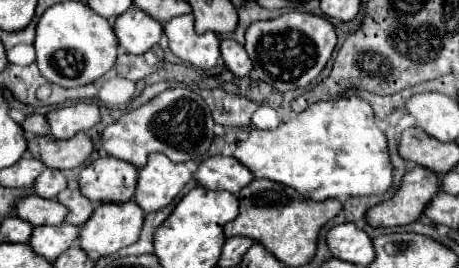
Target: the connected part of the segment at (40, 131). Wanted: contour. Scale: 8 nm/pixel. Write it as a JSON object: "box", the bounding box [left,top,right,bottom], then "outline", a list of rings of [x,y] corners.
{"box":[21,115,51,135],"outline":[[[31,115],[21,123],[21,127],[29,135],[49,135],[51,133],[45,115]]]}

